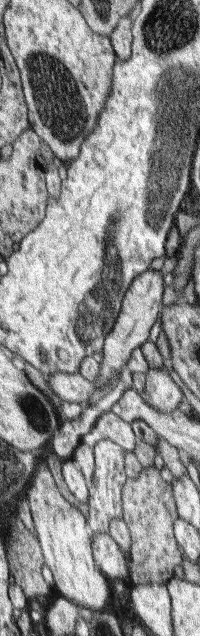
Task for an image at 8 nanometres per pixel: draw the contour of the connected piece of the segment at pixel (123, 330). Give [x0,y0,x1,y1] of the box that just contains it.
[94,270,166,392]

